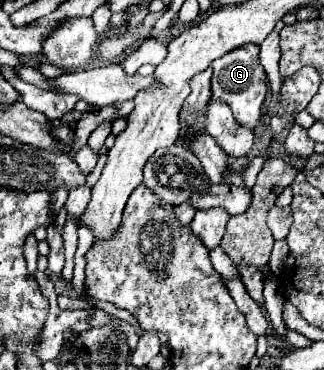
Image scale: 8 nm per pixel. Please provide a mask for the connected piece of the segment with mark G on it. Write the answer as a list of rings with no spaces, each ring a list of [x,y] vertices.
[[[244,45],[212,63],[212,99],[226,103],[238,125],[256,129],[260,125],[260,111],[266,99],[266,73],[258,61],[258,45]]]

